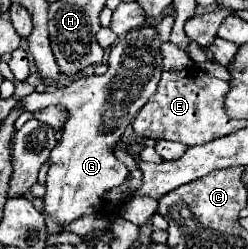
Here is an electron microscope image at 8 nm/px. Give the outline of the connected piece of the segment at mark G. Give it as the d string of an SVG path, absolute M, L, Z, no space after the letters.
M141 26L131 30L129 34L121 36L119 42L111 48L109 54L109 70L101 76L83 76L75 82L71 82L69 86L61 86L57 90L51 92L33 92L25 98L21 98L17 102L17 106L23 112L35 112L48 107L52 104L60 104L63 108L67 108L71 112L71 118L67 120L67 124L63 126L61 132L61 140L59 144L51 150L49 156L49 172L47 172L47 194L43 200L43 214L55 218L55 222L59 224L61 232L63 226L85 216L85 214L93 214L101 208L103 204L103 196L105 192L121 186L127 178L127 166L123 162L119 162L113 154L111 154L111 146L117 144L125 132L125 128L135 120L137 112L143 108L143 104L155 94L159 78L161 78L161 54L159 54L159 34L153 26Z

